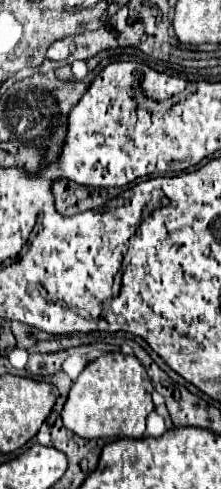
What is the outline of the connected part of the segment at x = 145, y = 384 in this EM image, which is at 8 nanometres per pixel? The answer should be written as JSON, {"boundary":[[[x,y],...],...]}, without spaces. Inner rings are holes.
{"boundary":[[[103,353],[95,361],[87,363],[83,373],[71,385],[69,397],[61,411],[63,425],[83,439],[113,439],[145,435],[145,419],[153,411],[151,401],[153,387],[147,371],[139,359],[123,353]]]}

